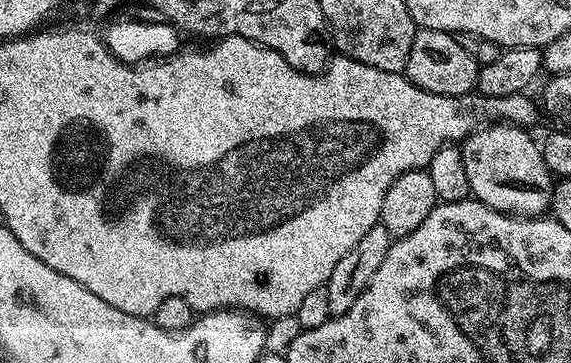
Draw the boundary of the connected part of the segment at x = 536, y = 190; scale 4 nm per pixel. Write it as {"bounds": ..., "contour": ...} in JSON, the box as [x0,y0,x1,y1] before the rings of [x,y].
{"bounds":[462,122,555,217],"contour":[[[496,122],[486,124],[462,142],[462,156],[465,162],[465,173],[468,174],[471,194],[485,206],[497,212],[516,217],[543,217],[550,212],[551,195],[555,192],[555,183],[551,170],[543,156],[543,148],[531,140],[530,130]]]}

